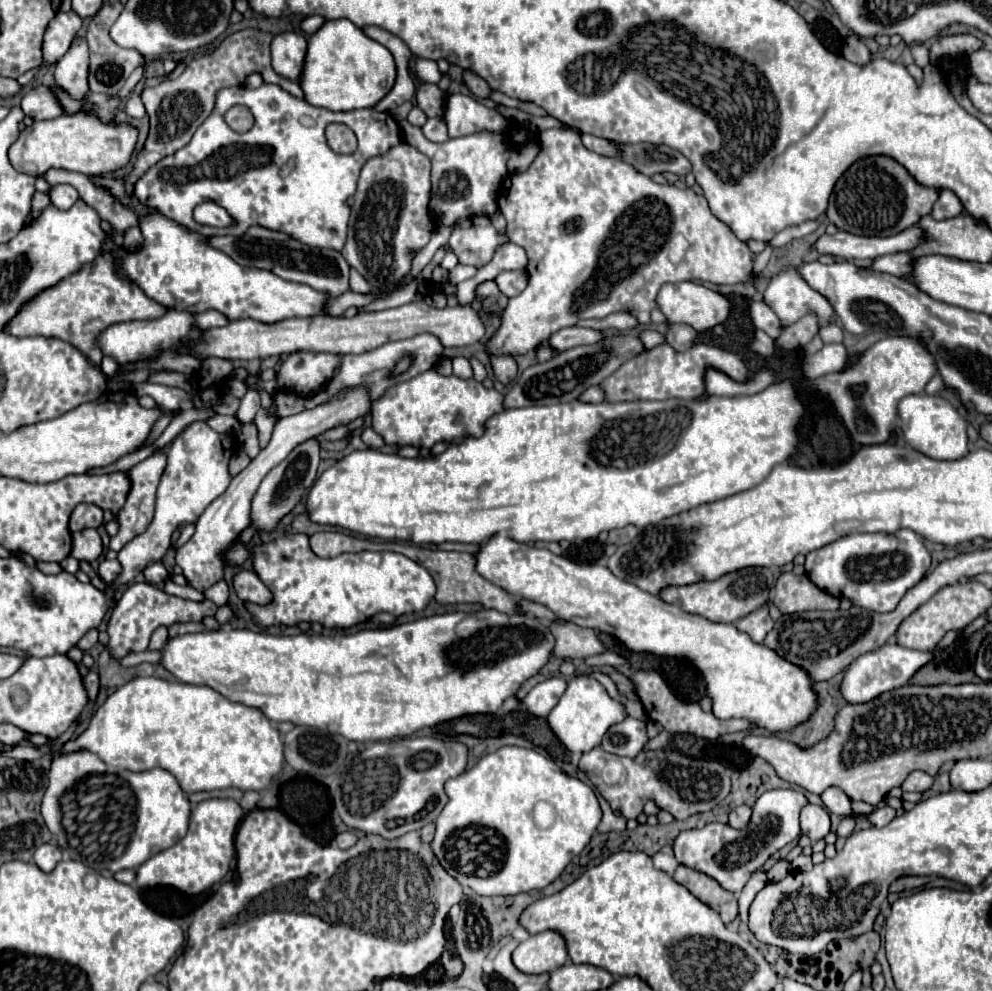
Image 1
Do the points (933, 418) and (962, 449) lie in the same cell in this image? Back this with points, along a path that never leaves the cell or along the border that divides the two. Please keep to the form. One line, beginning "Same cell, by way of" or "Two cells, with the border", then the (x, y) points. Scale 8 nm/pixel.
Same cell, by way of (951, 433)

